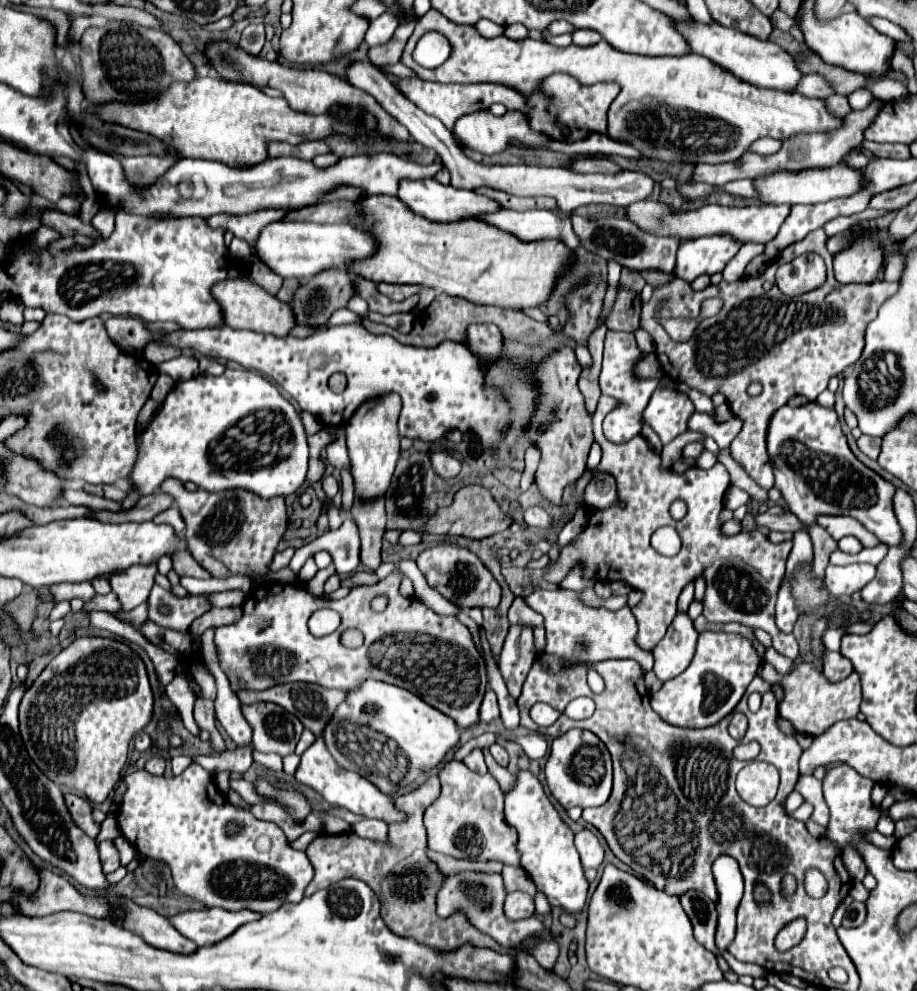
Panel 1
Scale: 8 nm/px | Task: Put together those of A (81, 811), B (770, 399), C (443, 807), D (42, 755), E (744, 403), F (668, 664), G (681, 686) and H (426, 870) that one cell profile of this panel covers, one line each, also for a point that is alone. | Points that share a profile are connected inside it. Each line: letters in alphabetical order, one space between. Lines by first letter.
A
B E
C
D
F
G
H

